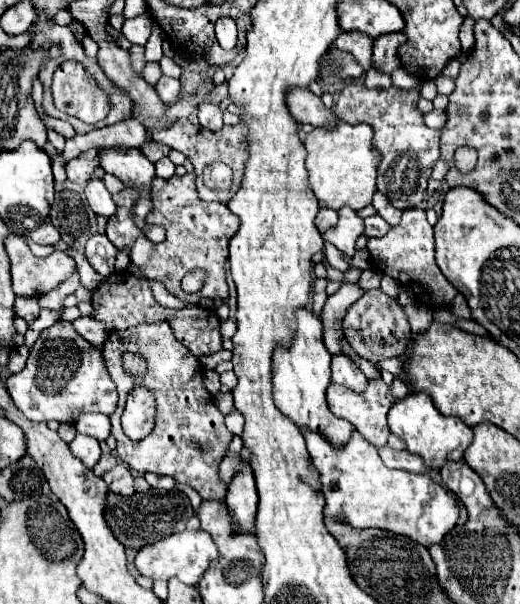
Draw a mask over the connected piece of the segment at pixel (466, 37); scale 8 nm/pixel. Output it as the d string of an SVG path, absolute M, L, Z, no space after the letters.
M465 17L463 25L461 25L461 31L459 31L459 39L461 39L461 47L463 47L463 53L471 53L473 51L473 23L469 17Z

